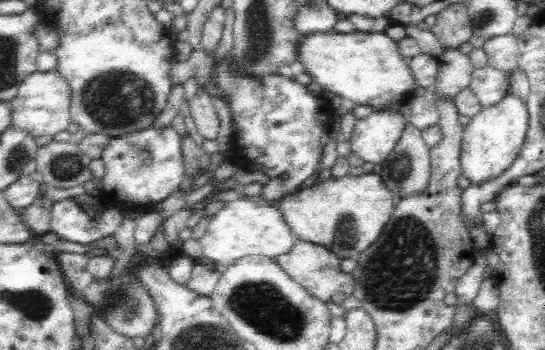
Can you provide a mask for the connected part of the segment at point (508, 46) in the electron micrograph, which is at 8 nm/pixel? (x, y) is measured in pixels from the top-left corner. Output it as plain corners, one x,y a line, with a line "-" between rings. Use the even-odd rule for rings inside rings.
513,32
485,40
483,49
488,55
489,65
492,68
507,73
516,69
519,46
517,36

